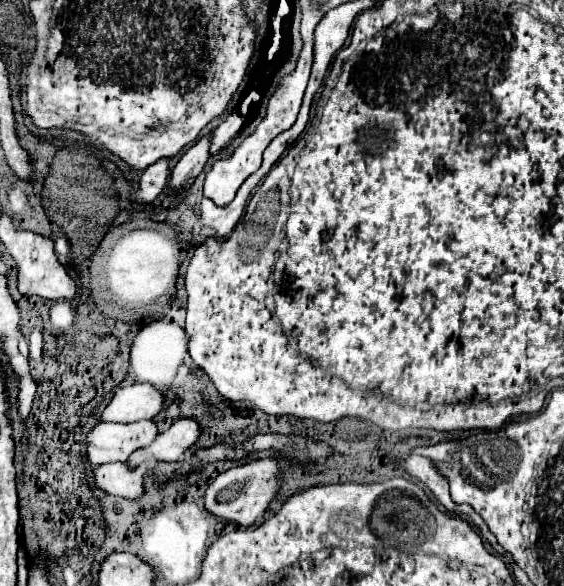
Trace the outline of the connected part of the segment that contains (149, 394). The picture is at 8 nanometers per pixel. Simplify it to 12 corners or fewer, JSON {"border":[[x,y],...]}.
{"border":[[150,384],[118,388],[106,422],[158,416],[168,396]]}

